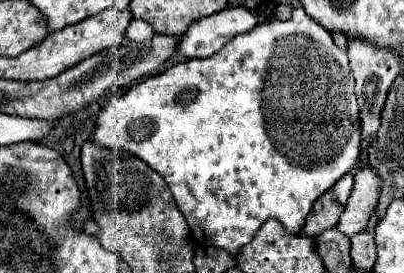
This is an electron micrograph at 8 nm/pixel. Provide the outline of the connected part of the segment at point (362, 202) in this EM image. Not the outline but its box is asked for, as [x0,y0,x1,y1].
[337,163,381,237]

